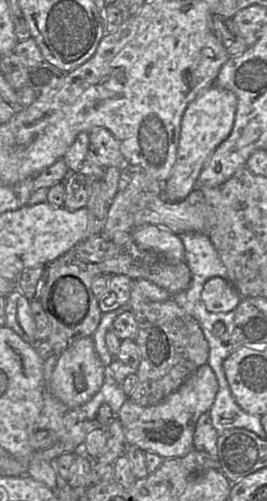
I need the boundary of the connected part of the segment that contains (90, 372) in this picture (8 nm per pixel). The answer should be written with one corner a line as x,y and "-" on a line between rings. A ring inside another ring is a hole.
92,336
81,338
58,356
50,377
50,391
69,407
81,406
88,402
102,387
105,369
106,367
96,352

